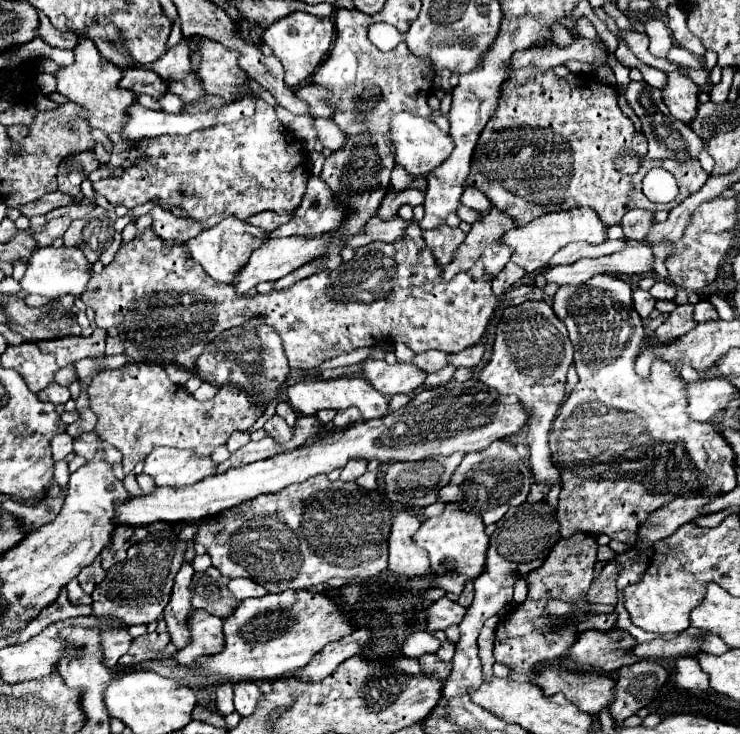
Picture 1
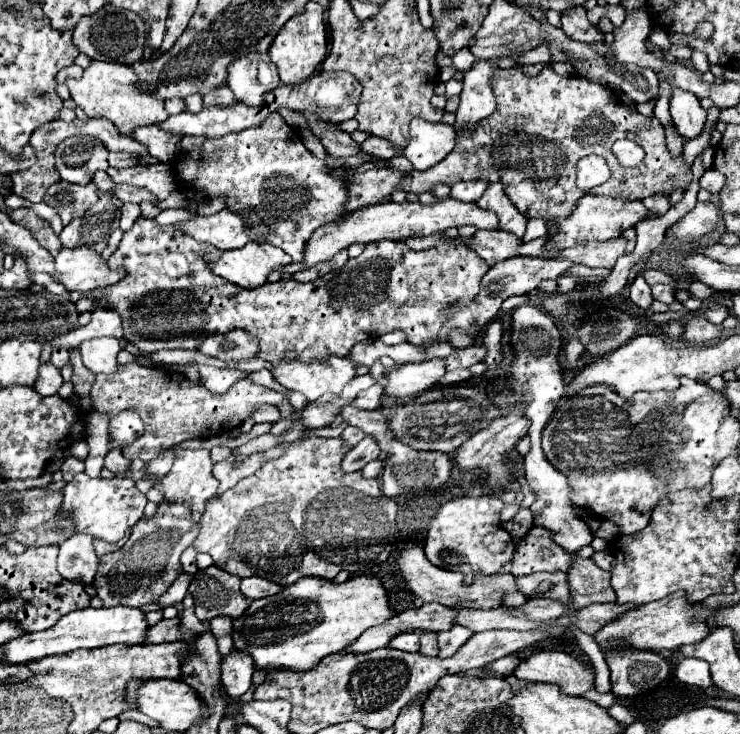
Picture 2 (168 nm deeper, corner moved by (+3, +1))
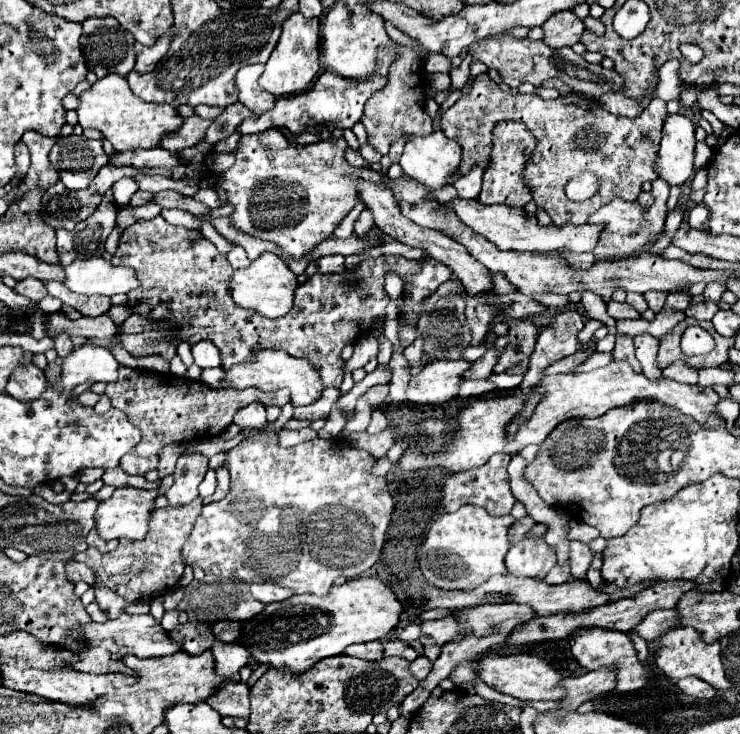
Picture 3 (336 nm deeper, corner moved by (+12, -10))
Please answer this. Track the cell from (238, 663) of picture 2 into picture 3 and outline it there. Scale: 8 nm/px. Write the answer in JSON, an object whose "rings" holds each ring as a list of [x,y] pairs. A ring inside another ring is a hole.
{"rings":[[[218,639],[212,645],[212,653],[216,659],[216,671],[226,681],[234,679],[238,671],[248,663],[248,651],[240,647],[240,643],[220,643]]]}

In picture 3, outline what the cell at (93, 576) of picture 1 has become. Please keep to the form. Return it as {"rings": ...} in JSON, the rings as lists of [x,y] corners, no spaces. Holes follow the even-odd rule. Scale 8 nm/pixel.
{"rings":[[[70,559],[70,561],[66,563],[66,571],[68,571],[68,579],[70,579],[72,583],[84,581],[84,583],[88,583],[88,585],[94,585],[94,581],[96,581],[92,569],[86,567],[84,563],[76,563],[74,559]]]}

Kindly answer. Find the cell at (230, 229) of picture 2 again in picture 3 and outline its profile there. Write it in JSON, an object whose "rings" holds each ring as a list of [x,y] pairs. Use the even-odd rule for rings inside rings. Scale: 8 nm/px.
{"rings":[[[234,245],[232,251],[226,255],[226,259],[230,261],[230,265],[232,265],[234,269],[244,269],[244,267],[248,267],[248,263],[250,263],[246,251],[244,251],[240,245]]]}

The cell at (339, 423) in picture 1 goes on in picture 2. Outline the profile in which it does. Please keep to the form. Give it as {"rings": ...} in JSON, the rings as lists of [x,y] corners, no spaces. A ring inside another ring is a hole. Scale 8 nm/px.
{"rings":[[[374,384],[366,391],[360,392],[351,405],[364,410],[373,410],[379,406],[380,398],[384,393],[385,391],[382,385]]]}

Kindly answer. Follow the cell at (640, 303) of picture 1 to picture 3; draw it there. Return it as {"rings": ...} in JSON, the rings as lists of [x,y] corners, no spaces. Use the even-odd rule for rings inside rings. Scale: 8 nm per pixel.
{"rings":[[[628,293],[626,303],[628,303],[628,305],[632,305],[638,313],[644,313],[644,311],[648,309],[648,303],[646,303],[646,299],[644,299],[640,293]]]}

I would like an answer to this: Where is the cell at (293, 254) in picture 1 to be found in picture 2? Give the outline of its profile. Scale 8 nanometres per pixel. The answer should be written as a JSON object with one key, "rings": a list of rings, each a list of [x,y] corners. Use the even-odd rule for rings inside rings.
{"rings":[[[451,198],[437,202],[433,206],[423,206],[419,202],[403,202],[403,204],[381,202],[369,208],[353,210],[349,212],[349,216],[345,216],[345,220],[337,220],[333,224],[325,224],[325,228],[317,228],[317,232],[313,232],[313,236],[309,238],[309,244],[305,244],[305,256],[301,264],[303,270],[307,270],[311,266],[317,266],[319,262],[327,262],[355,242],[369,244],[377,240],[405,240],[413,236],[429,236],[435,232],[445,232],[451,226],[459,228],[463,224],[473,224],[475,228],[493,230],[497,228],[497,216],[489,210],[481,210],[477,204],[467,204]]]}

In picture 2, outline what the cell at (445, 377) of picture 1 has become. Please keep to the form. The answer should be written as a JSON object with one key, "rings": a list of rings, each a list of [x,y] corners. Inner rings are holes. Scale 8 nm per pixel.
{"rings":[[[459,368],[459,370],[453,370],[453,372],[447,372],[443,378],[441,378],[441,384],[443,386],[451,386],[451,384],[463,384],[467,380],[471,380],[473,374],[467,370],[467,368]]]}

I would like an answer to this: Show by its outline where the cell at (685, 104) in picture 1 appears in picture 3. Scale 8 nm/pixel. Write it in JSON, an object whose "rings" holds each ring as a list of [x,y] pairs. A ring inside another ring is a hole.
{"rings":[[[670,115],[664,123],[656,157],[656,173],[668,185],[684,185],[694,171],[694,125],[686,115]]]}

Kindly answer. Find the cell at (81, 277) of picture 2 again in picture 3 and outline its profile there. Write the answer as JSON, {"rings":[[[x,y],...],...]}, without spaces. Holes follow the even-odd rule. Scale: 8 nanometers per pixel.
{"rings":[[[102,257],[78,259],[64,267],[64,285],[82,295],[128,293],[140,285],[132,267],[116,267]]]}

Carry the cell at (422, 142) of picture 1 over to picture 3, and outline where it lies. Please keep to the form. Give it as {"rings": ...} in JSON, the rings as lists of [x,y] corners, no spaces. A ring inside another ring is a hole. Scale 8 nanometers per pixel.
{"rings":[[[440,129],[426,137],[412,137],[400,157],[404,175],[424,183],[430,191],[442,189],[444,179],[460,167],[460,143],[448,139]]]}

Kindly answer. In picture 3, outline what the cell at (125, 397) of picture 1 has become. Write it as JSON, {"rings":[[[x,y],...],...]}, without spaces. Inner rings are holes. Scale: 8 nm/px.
{"rings":[[[120,367],[120,377],[108,383],[106,395],[112,407],[124,411],[132,425],[140,429],[142,441],[122,457],[122,469],[130,475],[144,475],[158,465],[158,449],[168,443],[198,443],[220,435],[230,423],[238,409],[258,401],[262,405],[286,405],[288,391],[256,391],[256,389],[212,389],[202,381],[192,381],[188,377],[176,377],[172,373],[152,373],[130,367]]]}

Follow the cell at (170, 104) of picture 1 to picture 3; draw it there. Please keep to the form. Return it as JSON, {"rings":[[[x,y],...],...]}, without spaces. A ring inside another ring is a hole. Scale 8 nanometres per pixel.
{"rings":[[[198,105],[198,107],[196,107],[196,113],[198,113],[202,119],[210,119],[210,121],[214,121],[222,111],[224,111],[222,107],[214,107],[214,105]]]}

